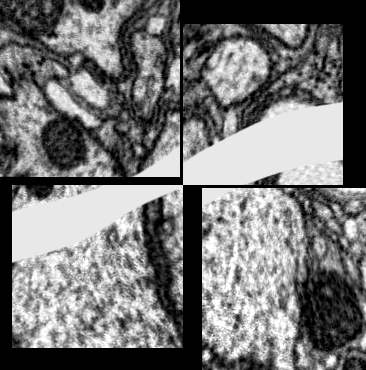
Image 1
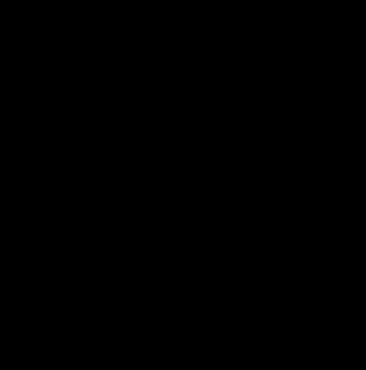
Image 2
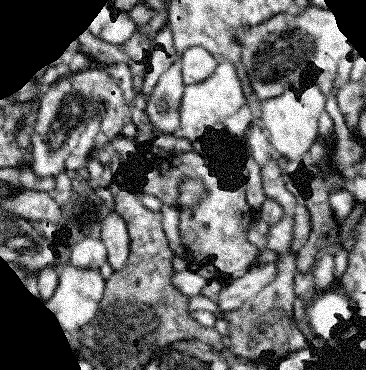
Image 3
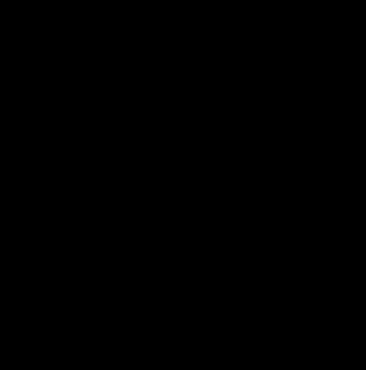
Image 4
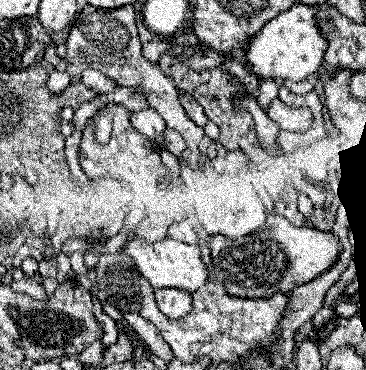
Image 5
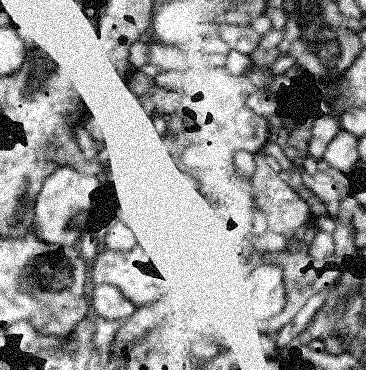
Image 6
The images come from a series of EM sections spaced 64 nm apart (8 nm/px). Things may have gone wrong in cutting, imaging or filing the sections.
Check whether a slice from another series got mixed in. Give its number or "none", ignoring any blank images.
1

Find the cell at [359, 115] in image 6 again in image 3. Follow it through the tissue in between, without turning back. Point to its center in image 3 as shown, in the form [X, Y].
[78, 293]

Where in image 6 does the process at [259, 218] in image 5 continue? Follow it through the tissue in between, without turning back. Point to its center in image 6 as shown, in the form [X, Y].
[64, 205]

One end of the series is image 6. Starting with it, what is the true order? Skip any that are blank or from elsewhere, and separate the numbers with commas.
6, 3, 5

